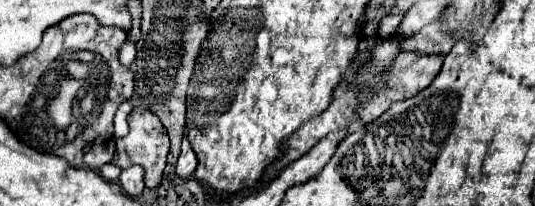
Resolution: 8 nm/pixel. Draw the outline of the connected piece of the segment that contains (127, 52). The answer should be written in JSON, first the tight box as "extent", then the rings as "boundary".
{"extent":[118,39,136,65],"boundary":[[[129,39],[124,42],[124,45],[118,50],[120,63],[124,65],[130,65],[136,57],[136,44]]]}

